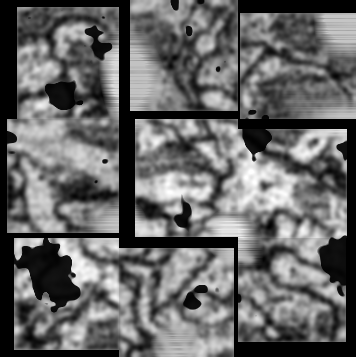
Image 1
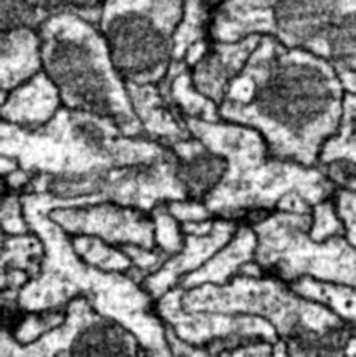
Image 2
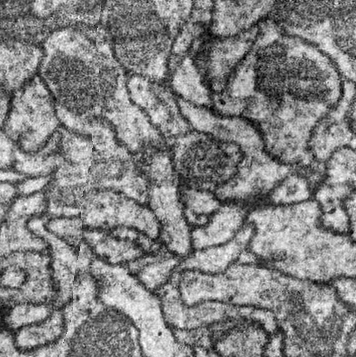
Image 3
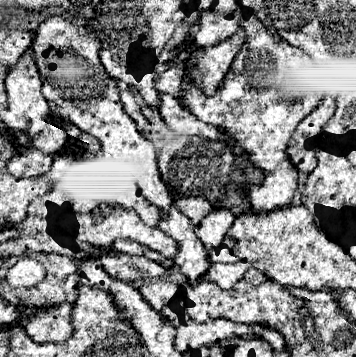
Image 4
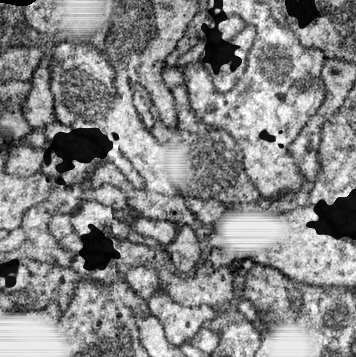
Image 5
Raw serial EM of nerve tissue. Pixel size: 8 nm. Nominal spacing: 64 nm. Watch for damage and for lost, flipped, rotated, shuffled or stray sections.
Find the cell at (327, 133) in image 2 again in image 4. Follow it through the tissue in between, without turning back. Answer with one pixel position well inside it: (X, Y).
(258, 107)

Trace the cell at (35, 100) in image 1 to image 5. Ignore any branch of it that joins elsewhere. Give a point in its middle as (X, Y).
(38, 111)

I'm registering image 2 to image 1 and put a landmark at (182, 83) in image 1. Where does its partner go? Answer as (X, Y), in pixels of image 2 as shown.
(171, 92)

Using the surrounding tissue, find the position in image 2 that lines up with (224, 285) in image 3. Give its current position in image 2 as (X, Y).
(222, 296)

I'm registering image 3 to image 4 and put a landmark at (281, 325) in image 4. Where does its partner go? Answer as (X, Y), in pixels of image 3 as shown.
(272, 308)

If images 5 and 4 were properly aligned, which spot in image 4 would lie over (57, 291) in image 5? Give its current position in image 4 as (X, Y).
(68, 287)

